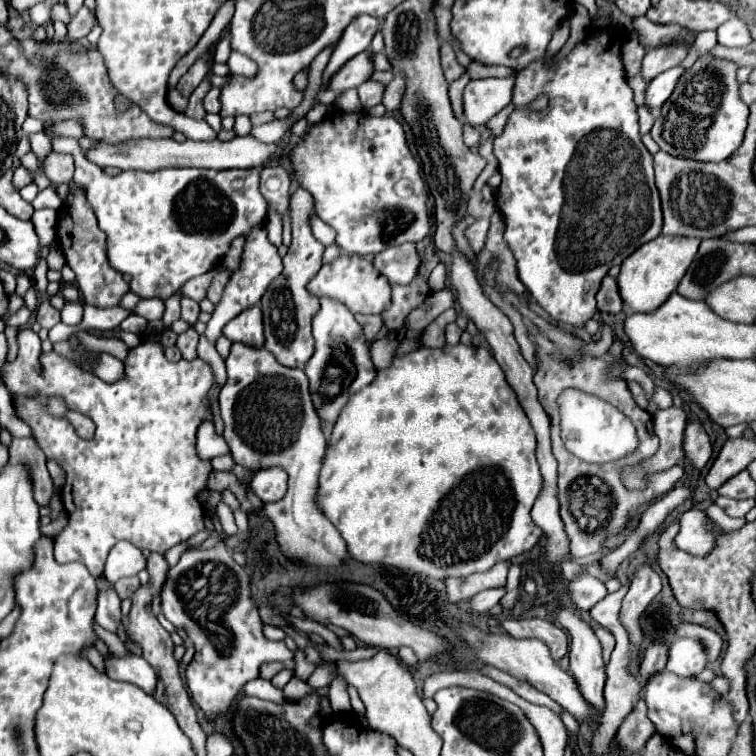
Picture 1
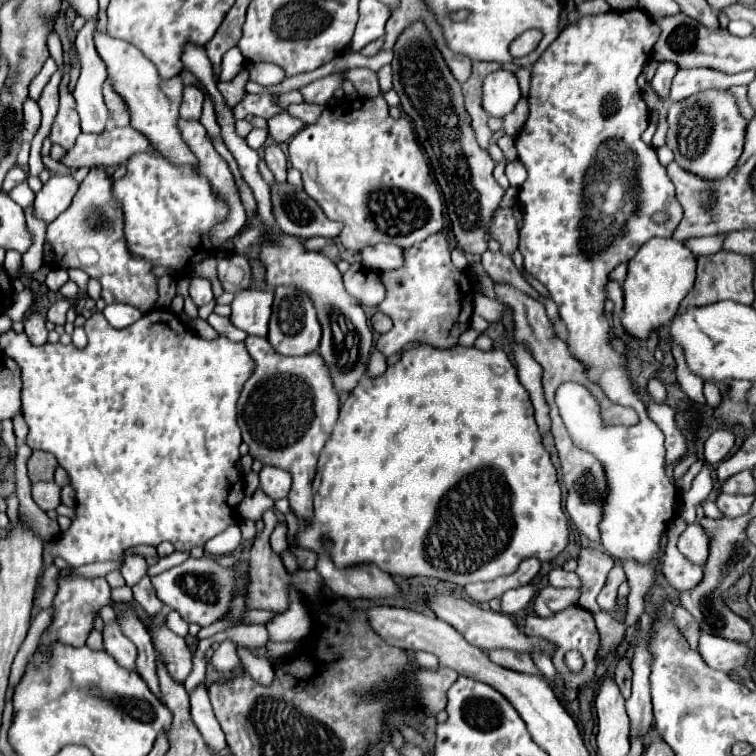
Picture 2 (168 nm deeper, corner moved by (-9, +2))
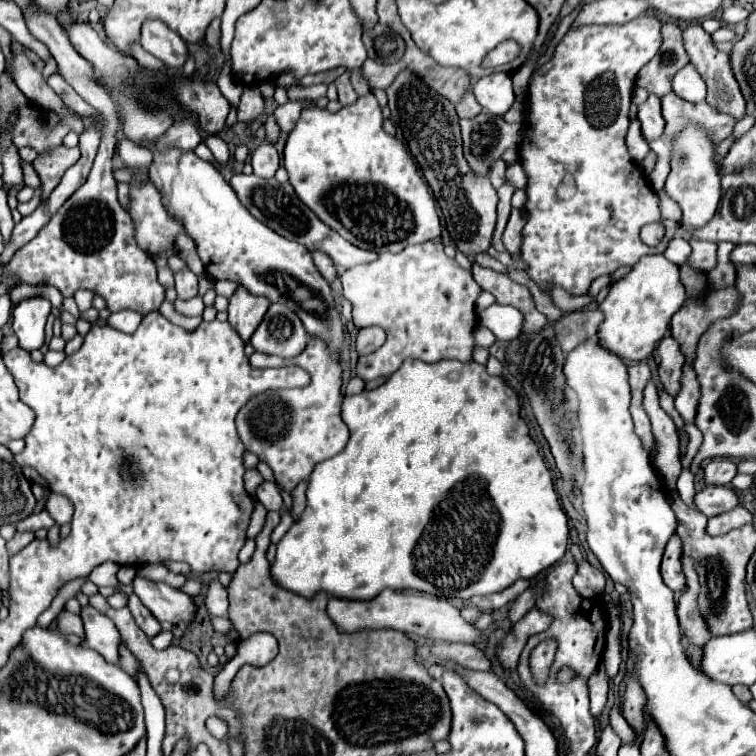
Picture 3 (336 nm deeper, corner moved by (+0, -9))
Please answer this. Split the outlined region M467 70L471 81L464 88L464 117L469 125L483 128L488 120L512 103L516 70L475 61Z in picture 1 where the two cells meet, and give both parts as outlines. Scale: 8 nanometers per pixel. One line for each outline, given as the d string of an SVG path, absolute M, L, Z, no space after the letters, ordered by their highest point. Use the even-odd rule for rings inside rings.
M473 61L468 66L471 79L483 79L487 77L507 78L514 77L516 70L503 65L488 65Z
M514 77L471 79L464 88L464 117L471 126L483 128L493 116L512 103Z

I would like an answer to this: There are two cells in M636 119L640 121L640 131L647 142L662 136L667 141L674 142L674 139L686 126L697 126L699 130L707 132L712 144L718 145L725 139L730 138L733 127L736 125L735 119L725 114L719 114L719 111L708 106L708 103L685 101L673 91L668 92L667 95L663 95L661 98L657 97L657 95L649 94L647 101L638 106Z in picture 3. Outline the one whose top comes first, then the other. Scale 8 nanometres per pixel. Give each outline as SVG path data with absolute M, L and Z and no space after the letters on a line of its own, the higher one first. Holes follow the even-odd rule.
M673 91L660 98L660 115L664 120L663 137L671 142L686 126L697 126L699 130L707 132L712 144L718 145L730 138L736 125L735 119L719 114L708 103L685 101Z
M649 94L647 101L638 106L636 119L640 121L640 131L647 142L663 136L664 120L657 95Z

